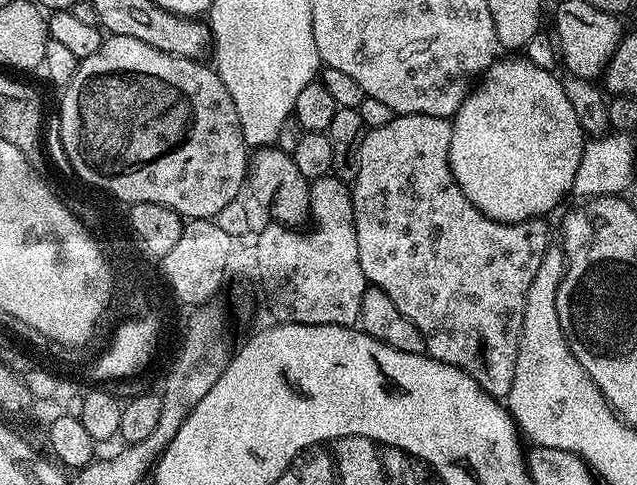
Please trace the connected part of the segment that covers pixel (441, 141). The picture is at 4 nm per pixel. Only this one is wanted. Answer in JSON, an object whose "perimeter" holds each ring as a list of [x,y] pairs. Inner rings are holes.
{"perimeter":[[[410,114],[409,116],[393,115],[390,122],[386,122],[386,126],[378,126],[365,131],[364,141],[362,142],[362,162],[358,166],[358,178],[351,181],[352,205],[354,206],[354,230],[358,234],[358,262],[362,262],[362,274],[368,279],[369,285],[378,290],[382,290],[382,294],[387,294],[390,302],[394,302],[394,306],[398,306],[398,310],[410,322],[414,322],[414,326],[418,326],[418,334],[422,334],[424,339],[424,352],[433,356],[438,362],[446,362],[450,366],[454,366],[458,370],[462,370],[466,374],[470,374],[470,378],[474,378],[474,382],[478,382],[478,386],[482,386],[482,390],[486,390],[486,394],[497,398],[507,397],[510,386],[514,382],[514,366],[518,362],[518,346],[520,345],[520,335],[522,334],[522,314],[526,310],[526,290],[530,290],[530,282],[534,282],[534,274],[538,274],[538,266],[542,266],[542,258],[546,255],[546,250],[550,243],[548,237],[548,228],[544,225],[543,219],[523,220],[517,224],[507,224],[506,222],[498,222],[492,220],[486,214],[482,214],[482,210],[478,210],[478,206],[474,206],[470,202],[470,198],[466,198],[466,194],[462,194],[462,190],[458,186],[458,182],[452,177],[452,171],[448,165],[448,151],[450,150],[450,134],[452,133],[451,119],[443,116],[423,116],[422,114]]]}

